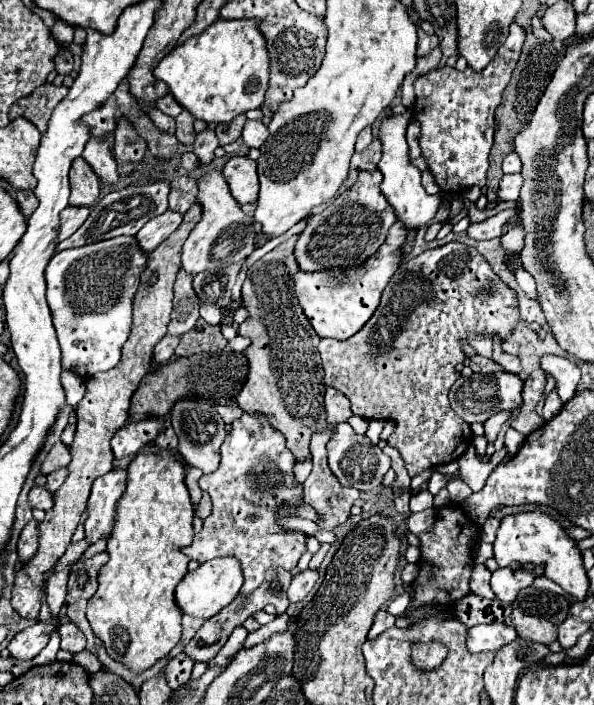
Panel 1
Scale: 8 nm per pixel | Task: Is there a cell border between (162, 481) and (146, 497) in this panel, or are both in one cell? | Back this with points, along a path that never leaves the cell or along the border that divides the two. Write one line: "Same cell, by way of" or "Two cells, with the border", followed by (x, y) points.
Same cell, by way of (150, 488)

